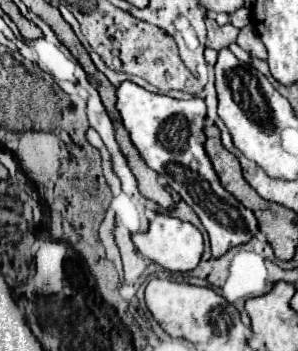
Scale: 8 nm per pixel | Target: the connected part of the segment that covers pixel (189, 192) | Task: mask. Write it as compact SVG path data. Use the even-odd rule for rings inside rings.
M124 81L118 91L118 111L122 115L124 127L130 133L132 143L140 151L142 159L166 179L166 183L194 209L200 217L204 229L208 231L212 257L226 255L232 247L248 243L258 231L258 219L250 209L246 209L238 199L234 199L222 185L212 167L212 161L204 149L204 119L206 105L200 97L188 101L172 99L168 95L150 93L144 87Z

